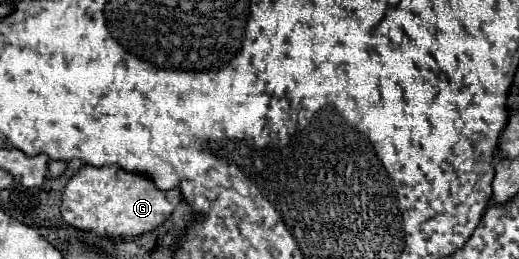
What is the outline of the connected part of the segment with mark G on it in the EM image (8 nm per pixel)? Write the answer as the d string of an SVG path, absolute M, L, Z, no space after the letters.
M82 166L70 178L62 198L62 218L78 230L92 230L106 236L138 236L162 224L172 210L180 204L180 190L158 190L144 174L126 172L120 166Z

